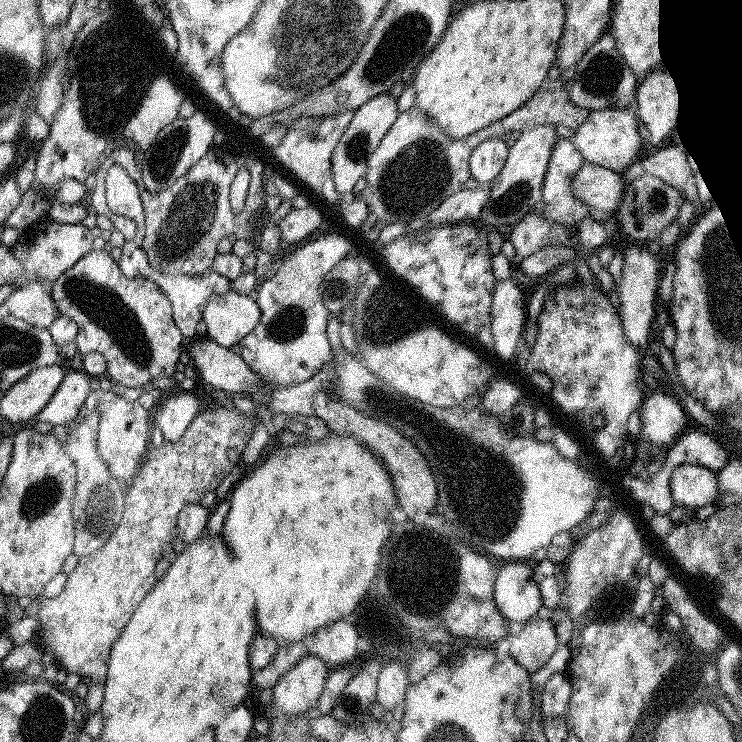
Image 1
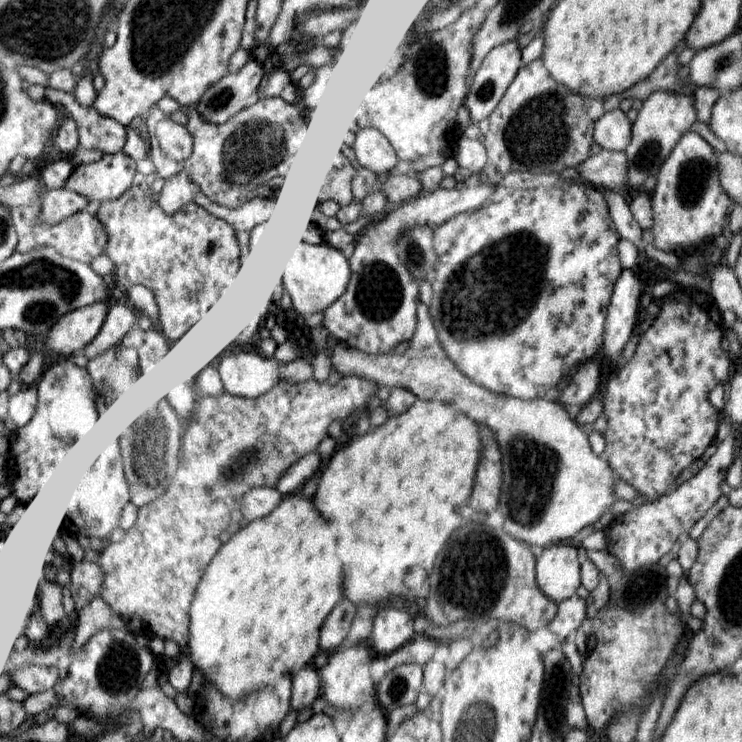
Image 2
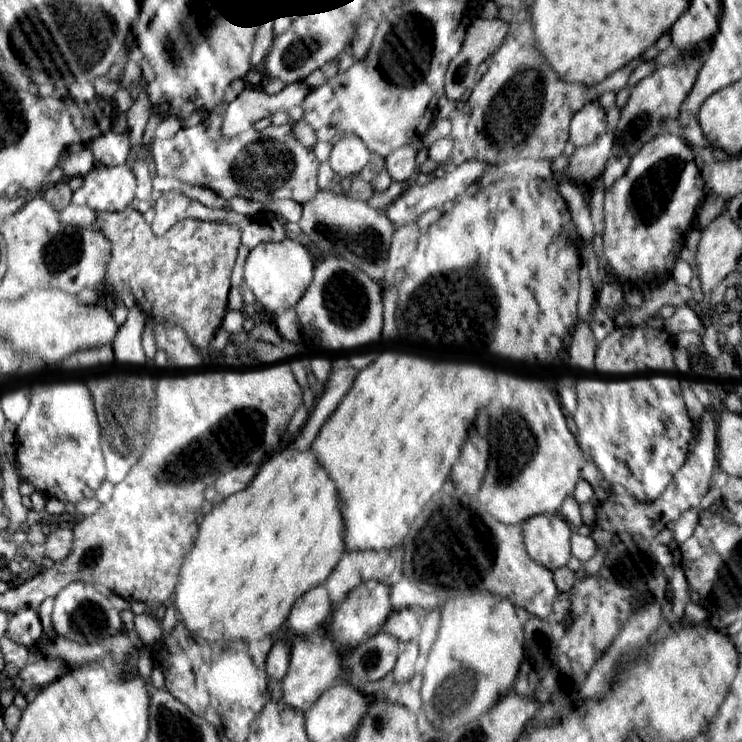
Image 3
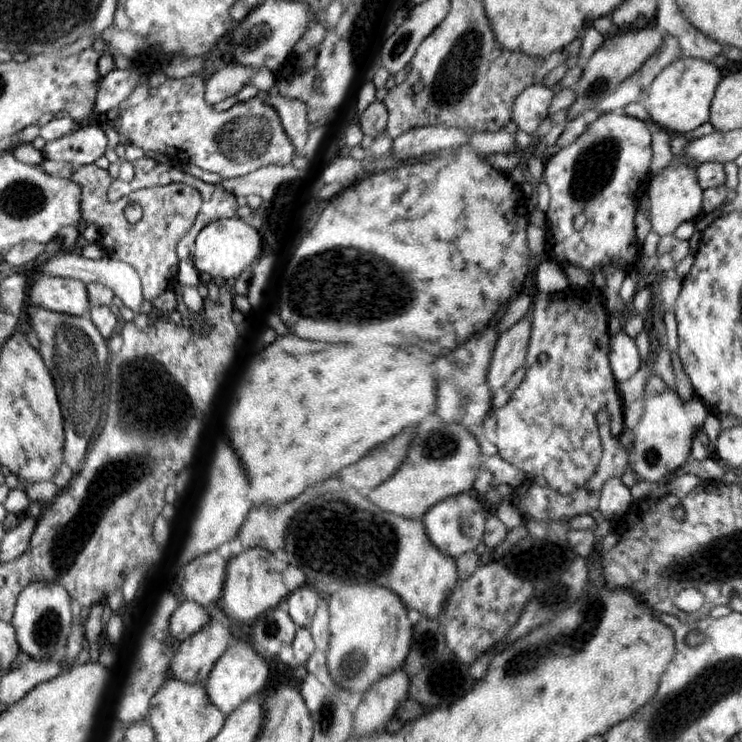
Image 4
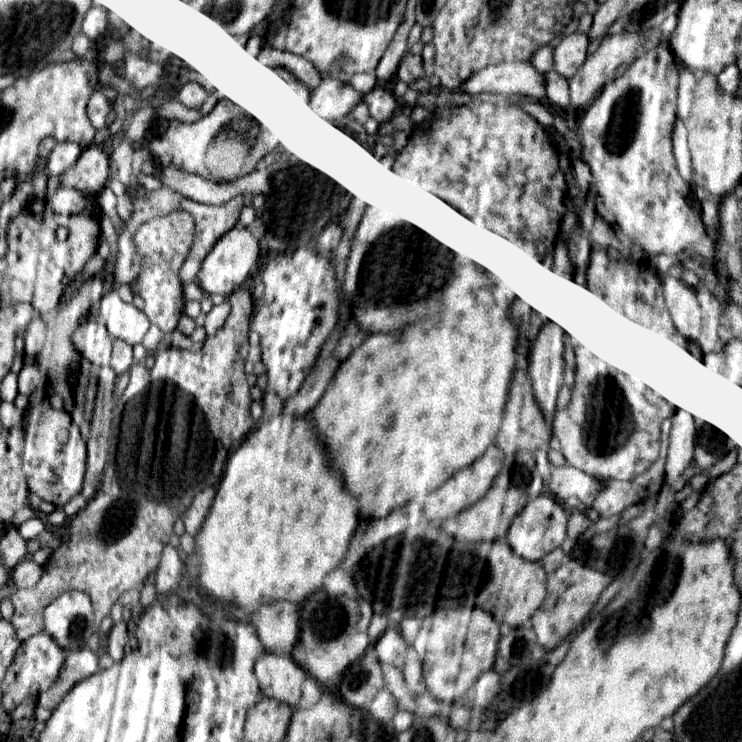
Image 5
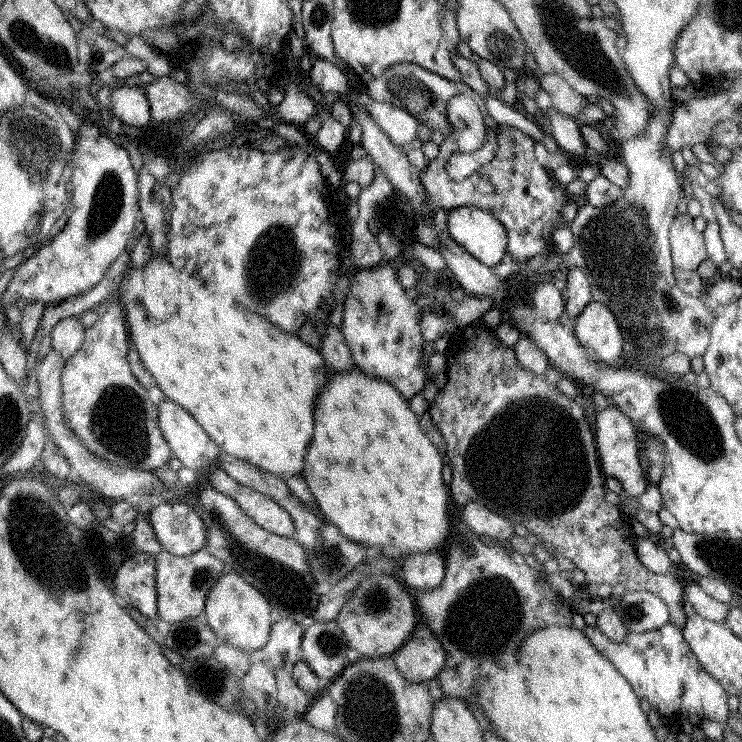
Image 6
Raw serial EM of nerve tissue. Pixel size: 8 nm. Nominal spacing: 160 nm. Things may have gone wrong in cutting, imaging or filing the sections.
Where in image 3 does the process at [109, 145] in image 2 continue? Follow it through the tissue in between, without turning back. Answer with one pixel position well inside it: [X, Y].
[110, 150]

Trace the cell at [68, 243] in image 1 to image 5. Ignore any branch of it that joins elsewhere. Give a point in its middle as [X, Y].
[89, 174]

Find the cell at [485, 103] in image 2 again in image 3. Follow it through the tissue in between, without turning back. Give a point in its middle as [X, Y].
[484, 37]

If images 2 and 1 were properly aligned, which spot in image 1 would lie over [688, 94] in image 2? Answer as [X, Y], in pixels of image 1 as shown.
[563, 109]

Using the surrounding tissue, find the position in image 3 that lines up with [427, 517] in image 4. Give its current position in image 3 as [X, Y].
[520, 525]

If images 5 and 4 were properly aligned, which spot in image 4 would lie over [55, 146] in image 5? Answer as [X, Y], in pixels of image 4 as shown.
[60, 111]

